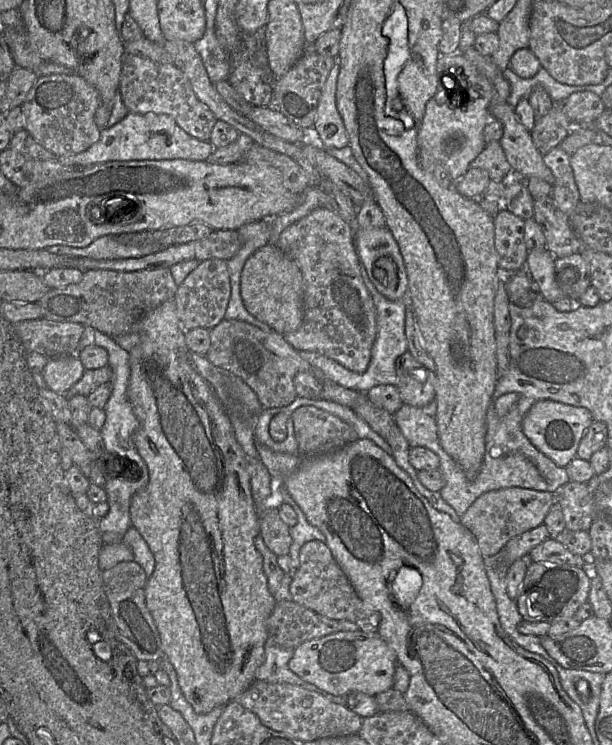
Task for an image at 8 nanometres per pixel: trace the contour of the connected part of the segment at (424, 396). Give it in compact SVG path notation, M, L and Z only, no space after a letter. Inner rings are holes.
M406 351L395 362L398 391L403 403L424 407L435 400L435 373Z

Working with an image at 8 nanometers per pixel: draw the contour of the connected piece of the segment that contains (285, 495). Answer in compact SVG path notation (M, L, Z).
M274 485L275 490L282 496L283 503L292 506L296 515L297 523L290 527L292 543L290 547L290 574L293 574L300 566L299 554L301 547L308 541L319 540L325 543L325 535L315 526L313 526L305 517L304 512L299 505L293 500L287 489L282 485Z

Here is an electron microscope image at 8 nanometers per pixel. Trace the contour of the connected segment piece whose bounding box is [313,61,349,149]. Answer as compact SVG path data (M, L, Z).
M336 61L324 84L313 125L319 134L322 147L325 149L340 149L349 145L349 137L336 104L339 72L340 65Z

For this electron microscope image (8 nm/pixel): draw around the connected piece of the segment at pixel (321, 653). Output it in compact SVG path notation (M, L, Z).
M338 631L303 642L293 650L288 666L301 679L337 697L352 692L375 696L393 687L398 665L395 651L376 632Z

